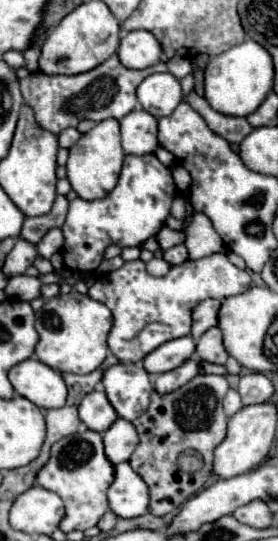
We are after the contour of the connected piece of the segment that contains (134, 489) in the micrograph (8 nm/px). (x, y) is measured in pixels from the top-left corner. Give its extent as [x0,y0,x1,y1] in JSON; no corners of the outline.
[108,462,148,518]

